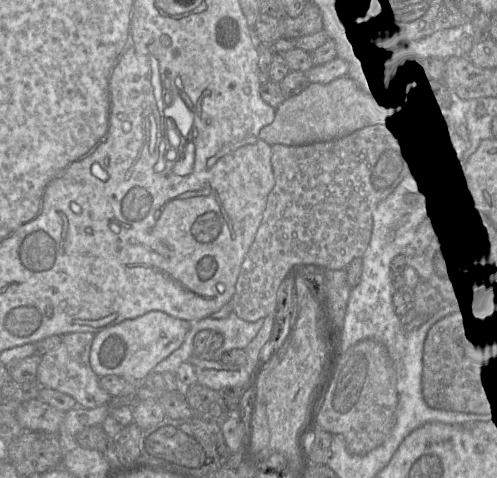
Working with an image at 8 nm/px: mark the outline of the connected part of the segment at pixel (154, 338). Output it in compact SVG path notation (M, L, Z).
M150 311L139 317L124 320L95 333L89 361L93 372L100 378L117 375L130 382L142 382L152 369L178 349L191 322L175 318L162 311Z

